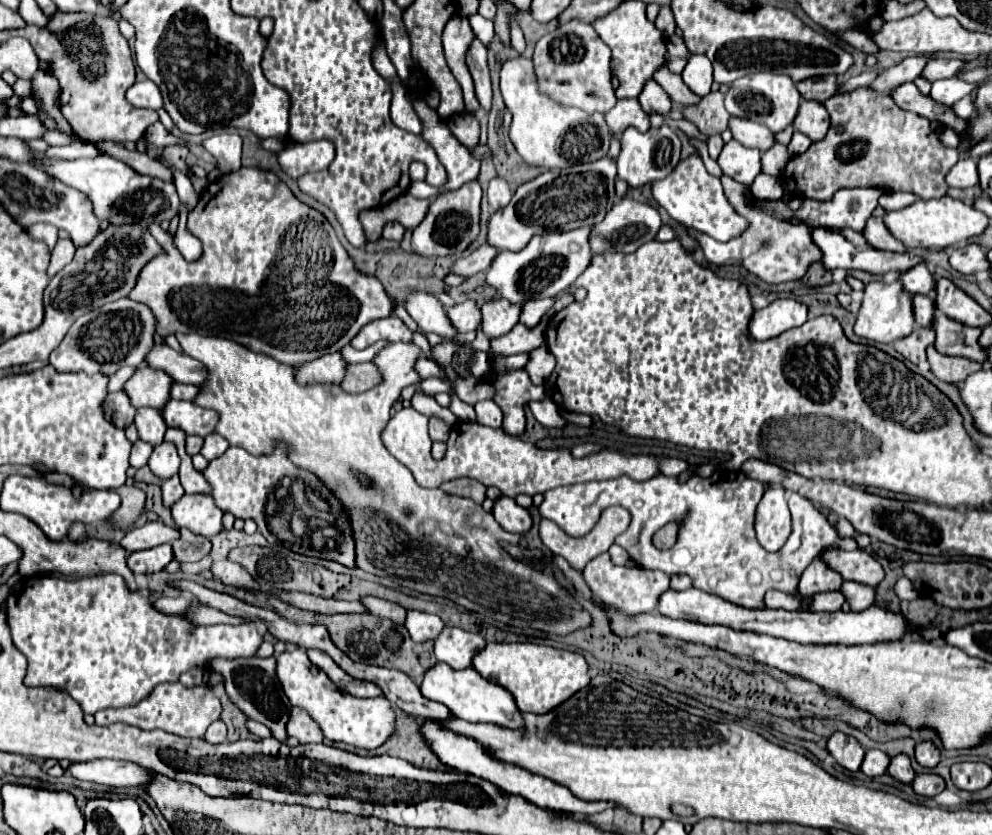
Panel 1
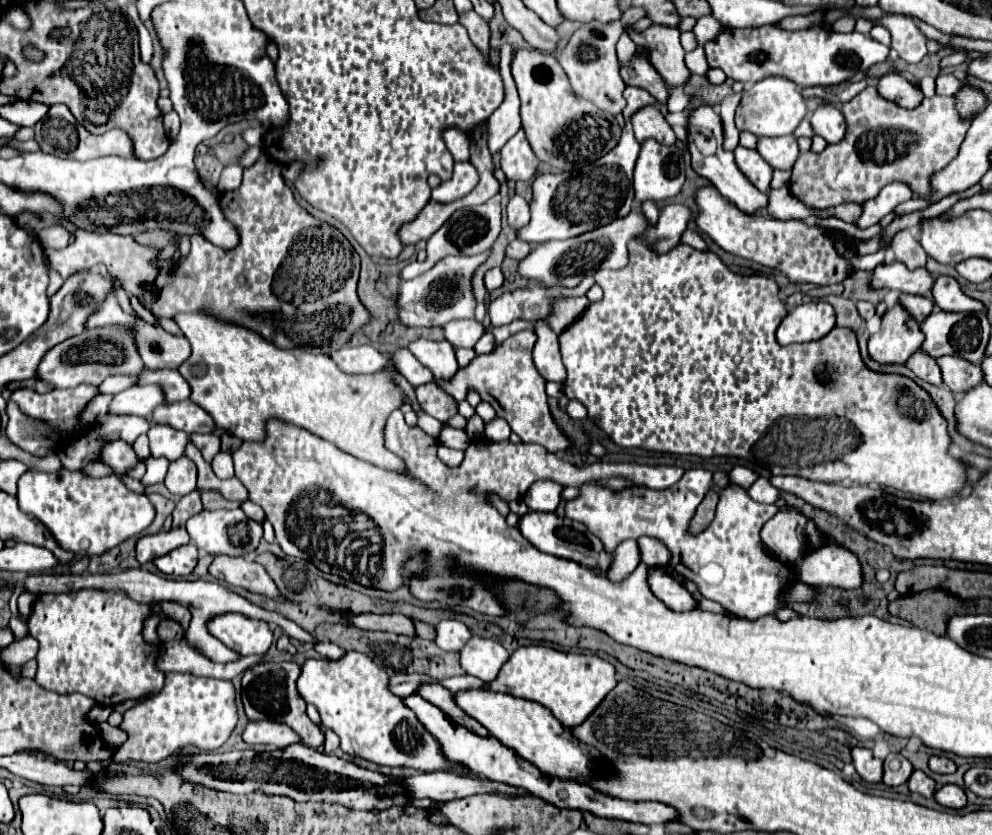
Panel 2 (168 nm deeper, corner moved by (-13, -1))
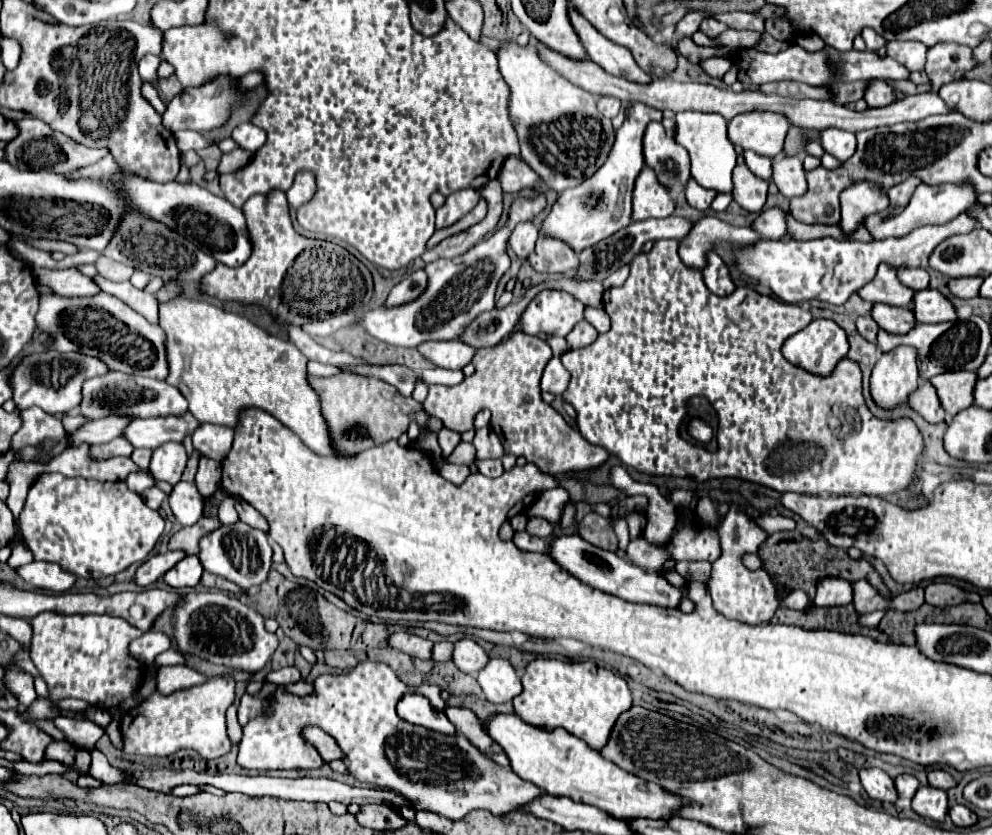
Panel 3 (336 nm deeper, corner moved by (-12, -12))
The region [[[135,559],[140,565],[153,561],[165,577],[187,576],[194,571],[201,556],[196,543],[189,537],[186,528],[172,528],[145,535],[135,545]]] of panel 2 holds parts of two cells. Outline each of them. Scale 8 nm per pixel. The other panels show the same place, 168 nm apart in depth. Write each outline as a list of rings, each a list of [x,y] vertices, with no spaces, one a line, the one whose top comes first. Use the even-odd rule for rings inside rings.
[[[172,528],[169,531],[161,530],[158,533],[145,535],[138,539],[135,545],[135,559],[140,565],[144,565],[149,561],[155,561],[156,558],[163,557],[171,551],[187,545],[191,537],[189,537],[186,528]]]
[[[190,540],[187,545],[176,548],[163,557],[156,558],[153,563],[165,577],[171,575],[187,576],[194,571],[200,556],[201,553],[197,549],[196,543]]]

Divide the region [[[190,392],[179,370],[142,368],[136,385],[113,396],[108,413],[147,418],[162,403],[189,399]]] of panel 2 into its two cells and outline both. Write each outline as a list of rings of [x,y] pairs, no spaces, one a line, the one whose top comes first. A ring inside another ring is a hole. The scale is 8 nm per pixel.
[[[142,368],[138,385],[155,384],[161,387],[165,402],[180,402],[190,398],[188,382],[176,369]]]
[[[136,384],[113,396],[108,413],[147,418],[162,403],[165,400],[161,387],[155,384]]]

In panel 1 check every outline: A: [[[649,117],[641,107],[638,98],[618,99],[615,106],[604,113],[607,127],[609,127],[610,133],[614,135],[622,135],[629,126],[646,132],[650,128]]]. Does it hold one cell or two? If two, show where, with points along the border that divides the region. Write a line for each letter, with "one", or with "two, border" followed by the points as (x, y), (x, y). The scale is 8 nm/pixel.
A: one

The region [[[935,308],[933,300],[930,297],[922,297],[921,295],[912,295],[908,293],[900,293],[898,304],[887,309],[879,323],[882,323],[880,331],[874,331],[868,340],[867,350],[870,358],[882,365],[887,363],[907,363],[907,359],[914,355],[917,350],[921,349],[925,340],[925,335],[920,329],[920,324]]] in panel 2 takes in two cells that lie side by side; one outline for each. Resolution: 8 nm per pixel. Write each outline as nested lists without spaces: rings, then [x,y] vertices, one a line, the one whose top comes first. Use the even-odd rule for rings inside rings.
[[[900,293],[898,304],[906,310],[911,319],[921,324],[935,308],[933,300],[930,297],[922,297],[921,295],[912,295],[908,293]]]
[[[899,304],[887,309],[883,317],[880,318],[879,323],[882,323],[880,331],[874,331],[868,340],[867,350],[870,358],[882,365],[887,363],[907,363],[907,359],[914,355],[917,350],[921,349],[925,340],[925,335],[920,329],[920,324],[911,319],[910,315]]]

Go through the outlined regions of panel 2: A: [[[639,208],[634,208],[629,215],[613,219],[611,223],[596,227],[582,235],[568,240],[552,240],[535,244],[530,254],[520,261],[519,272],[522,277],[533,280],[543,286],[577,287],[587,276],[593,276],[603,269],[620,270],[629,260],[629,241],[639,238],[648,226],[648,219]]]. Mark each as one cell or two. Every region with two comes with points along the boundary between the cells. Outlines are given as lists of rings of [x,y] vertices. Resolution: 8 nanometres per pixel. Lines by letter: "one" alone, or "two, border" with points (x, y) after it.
A: one

